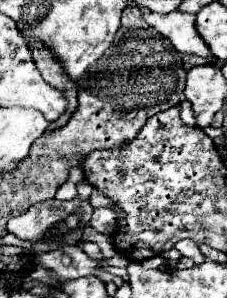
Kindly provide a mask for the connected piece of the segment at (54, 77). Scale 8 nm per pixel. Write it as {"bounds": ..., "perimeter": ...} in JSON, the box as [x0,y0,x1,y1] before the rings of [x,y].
{"bounds":[31,47,77,133],"perimeter":[[[31,47],[31,53],[33,53],[33,59],[35,59],[37,69],[41,71],[43,79],[51,87],[61,91],[67,101],[67,111],[61,115],[59,121],[49,123],[49,127],[45,131],[45,133],[49,133],[49,131],[63,127],[69,121],[69,117],[73,115],[73,111],[77,109],[77,87],[73,87],[73,83],[69,83],[69,79],[65,79],[65,75],[61,75],[61,67],[57,67],[57,63],[53,63],[53,59],[49,59],[49,51],[41,51],[41,47]]]}

